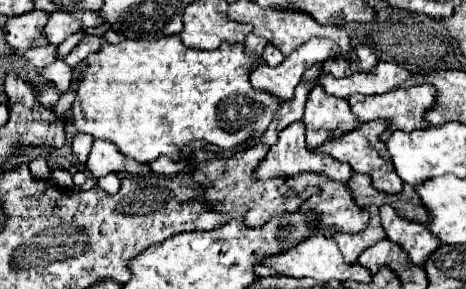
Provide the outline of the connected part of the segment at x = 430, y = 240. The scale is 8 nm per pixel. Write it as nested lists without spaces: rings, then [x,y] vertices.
[[[390,205],[380,207],[380,219],[388,239],[398,243],[416,265],[424,265],[430,255],[442,245],[442,241],[438,241],[426,223],[414,223],[406,217],[400,217],[398,211],[394,211]]]

